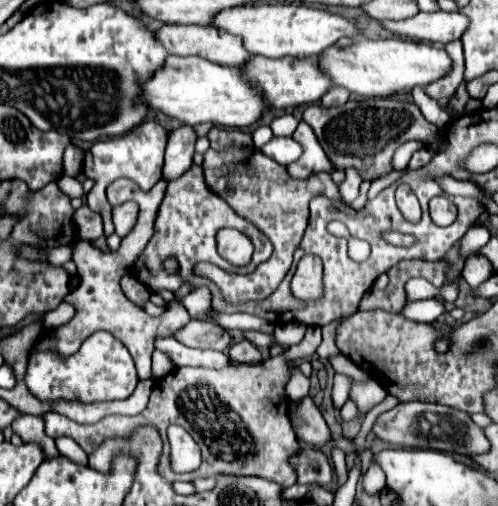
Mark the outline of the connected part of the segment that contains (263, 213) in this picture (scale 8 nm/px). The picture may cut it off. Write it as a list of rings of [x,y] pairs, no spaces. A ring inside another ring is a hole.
[[[212,148],[204,154],[204,178],[210,190],[218,196],[222,196],[234,212],[248,218],[252,224],[258,226],[260,232],[264,232],[274,246],[272,256],[262,262],[254,272],[250,274],[232,274],[224,272],[222,268],[214,264],[198,264],[196,272],[216,282],[222,290],[222,294],[230,302],[238,300],[260,300],[266,298],[292,266],[292,254],[298,248],[302,234],[308,225],[308,202],[314,196],[328,196],[330,200],[342,200],[338,192],[338,184],[330,178],[328,172],[318,172],[304,180],[294,180],[288,176],[286,166],[280,166],[272,158],[262,156],[260,150],[254,148],[228,148],[226,152],[214,152]]]

